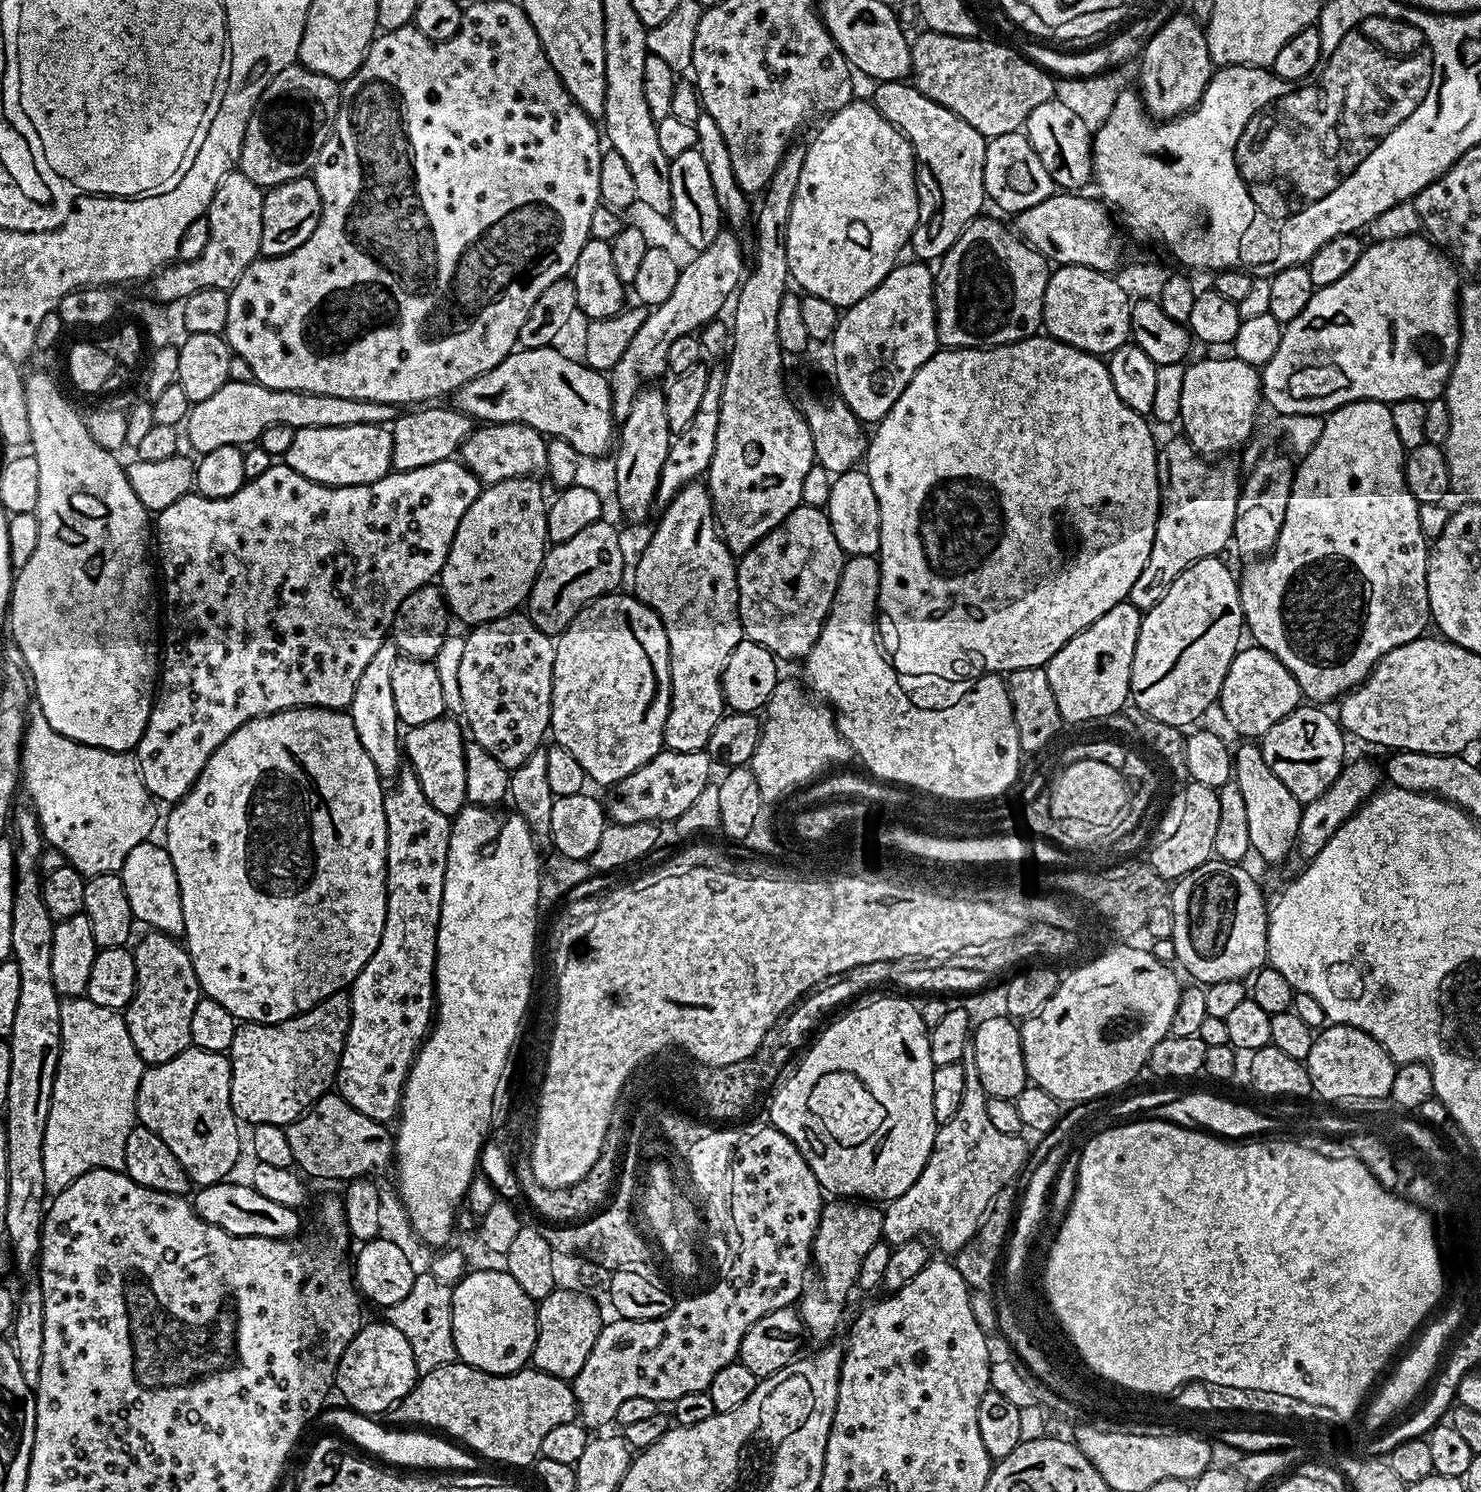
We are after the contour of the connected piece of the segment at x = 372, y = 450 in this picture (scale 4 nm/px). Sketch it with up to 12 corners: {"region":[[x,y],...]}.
{"region":[[383,424],[298,428],[282,458],[331,488],[393,471]]}

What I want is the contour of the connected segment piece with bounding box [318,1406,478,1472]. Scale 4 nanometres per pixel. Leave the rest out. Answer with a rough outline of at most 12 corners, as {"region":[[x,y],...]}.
{"region":[[353,1408],[318,1420],[396,1470],[472,1468],[477,1457],[432,1430],[387,1428]]}

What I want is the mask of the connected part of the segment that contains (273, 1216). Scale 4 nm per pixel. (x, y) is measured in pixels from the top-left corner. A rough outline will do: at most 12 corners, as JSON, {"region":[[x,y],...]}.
{"region":[[251,1183],[197,1187],[192,1209],[235,1236],[286,1240],[301,1213]]}

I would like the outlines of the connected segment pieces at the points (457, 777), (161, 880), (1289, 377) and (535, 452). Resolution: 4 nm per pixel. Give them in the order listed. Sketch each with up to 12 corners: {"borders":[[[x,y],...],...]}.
{"borders":[[[422,722],[403,755],[430,806],[454,818],[468,804],[465,729]],[[145,842],[119,876],[137,921],[183,937],[168,849]],[[1427,235],[1369,243],[1283,325],[1281,416],[1435,400],[1458,268]],[[484,424],[458,456],[487,486],[547,469],[548,440]]]}

